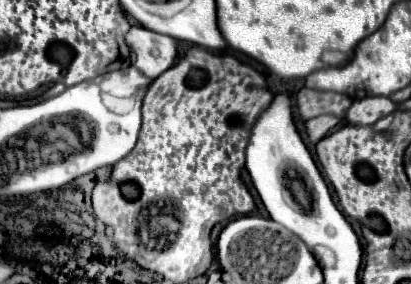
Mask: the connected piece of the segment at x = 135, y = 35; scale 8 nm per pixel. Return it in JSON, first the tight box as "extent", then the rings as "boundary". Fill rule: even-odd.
{"extent":[125,26,177,78],"boundary":[[[131,26],[125,35],[135,68],[147,78],[157,78],[173,66],[177,58],[177,40],[165,34],[149,32],[143,26]]]}

